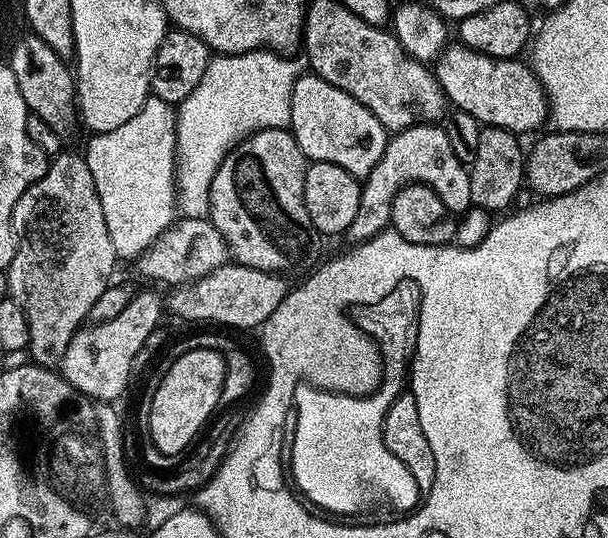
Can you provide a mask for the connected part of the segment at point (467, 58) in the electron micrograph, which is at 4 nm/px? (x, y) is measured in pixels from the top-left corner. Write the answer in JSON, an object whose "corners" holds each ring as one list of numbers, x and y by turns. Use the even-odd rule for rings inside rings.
{"corners":[[452,43,446,48,439,59,434,63,433,71,439,84,443,87,443,94,452,109,473,114,480,126,509,130,516,134,523,132,538,133,542,124,546,125,549,120,549,101,547,92,541,86,537,74,531,69,530,63,522,59,498,60,492,56,486,56,480,52,474,52,472,48,466,48,464,44]]}

